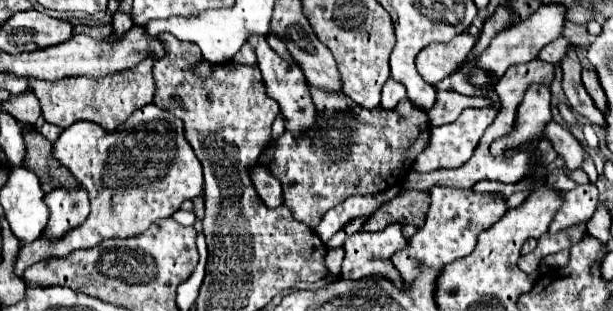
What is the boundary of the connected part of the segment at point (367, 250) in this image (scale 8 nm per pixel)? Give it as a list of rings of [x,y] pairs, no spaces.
[[[401,225],[385,227],[383,231],[369,233],[357,231],[345,239],[345,259],[343,259],[343,273],[349,279],[361,279],[367,275],[387,275],[393,279],[397,287],[403,287],[399,273],[391,267],[389,257],[403,249],[407,239],[401,235]]]

